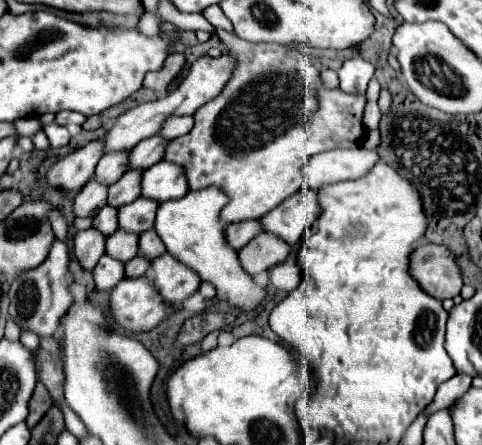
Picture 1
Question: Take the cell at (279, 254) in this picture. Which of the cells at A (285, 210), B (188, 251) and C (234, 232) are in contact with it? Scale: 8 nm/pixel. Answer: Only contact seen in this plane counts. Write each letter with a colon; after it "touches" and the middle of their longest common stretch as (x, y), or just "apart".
A: touches (277, 235)
B: touches (242, 267)
C: touches (249, 240)

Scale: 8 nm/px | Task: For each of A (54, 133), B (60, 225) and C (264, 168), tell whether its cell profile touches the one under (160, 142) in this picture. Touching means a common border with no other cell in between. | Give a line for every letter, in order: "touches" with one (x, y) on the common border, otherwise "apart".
A: apart
B: apart
C: touches (164, 149)

